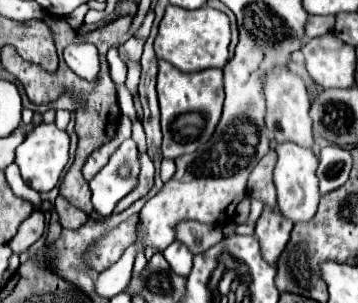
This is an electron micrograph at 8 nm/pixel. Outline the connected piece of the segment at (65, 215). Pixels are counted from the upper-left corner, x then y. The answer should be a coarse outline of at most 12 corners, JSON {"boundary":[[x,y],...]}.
{"boundary":[[61,196],[55,200],[63,228],[79,228],[89,220]]}

